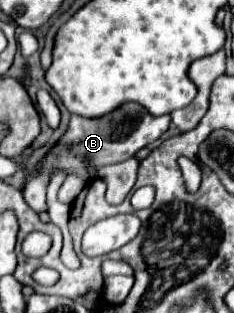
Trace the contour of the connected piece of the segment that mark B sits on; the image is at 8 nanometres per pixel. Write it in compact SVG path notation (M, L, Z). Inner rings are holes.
M122 103L114 111L96 117L96 119L86 119L80 115L72 115L66 133L58 139L58 143L48 151L48 155L42 159L40 167L34 169L24 183L24 201L34 209L34 211L44 211L46 209L46 187L50 179L58 173L64 171L66 175L84 175L84 181L92 179L88 169L100 169L104 165L120 163L130 159L138 149L154 143L170 125L170 115L160 115L154 117L150 115L144 107L138 107L138 103Z

